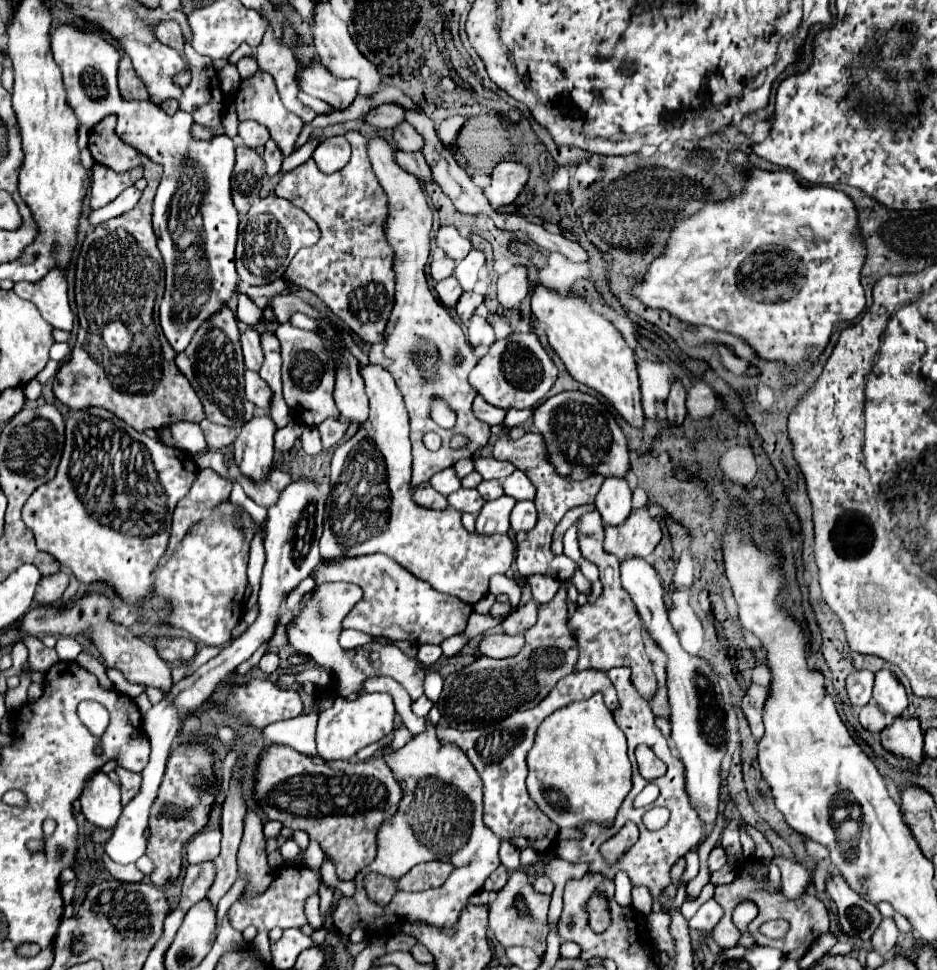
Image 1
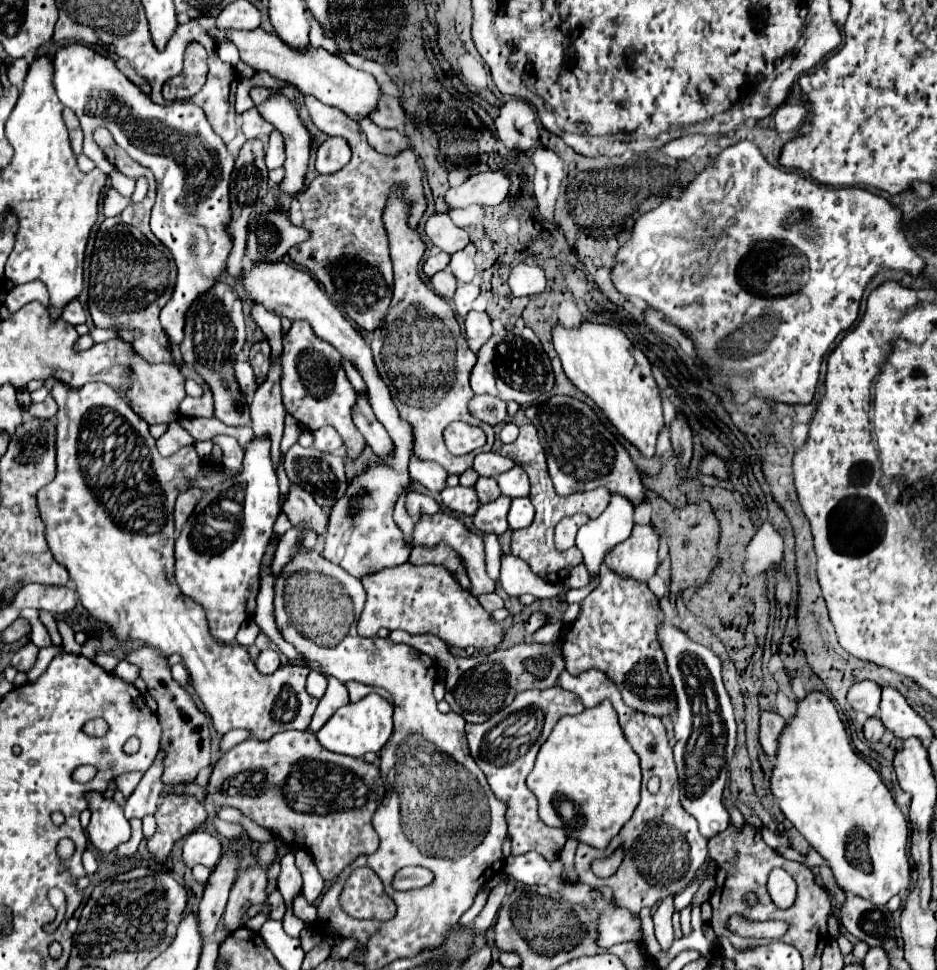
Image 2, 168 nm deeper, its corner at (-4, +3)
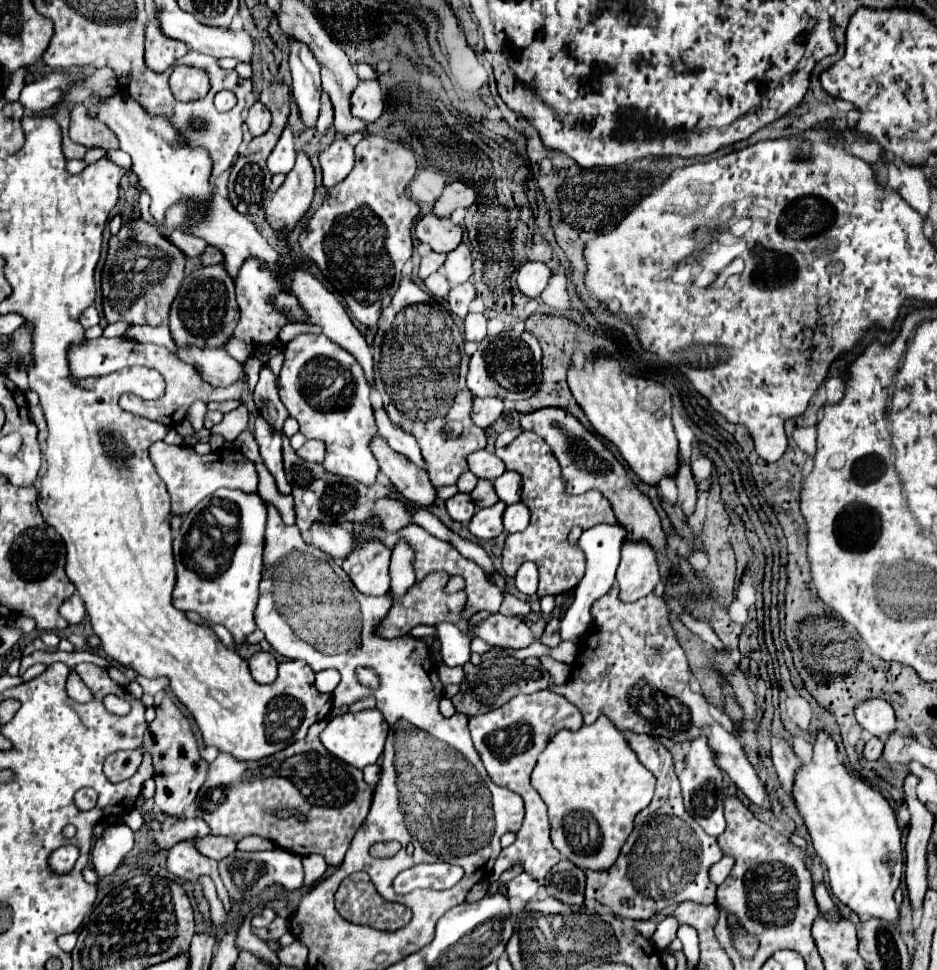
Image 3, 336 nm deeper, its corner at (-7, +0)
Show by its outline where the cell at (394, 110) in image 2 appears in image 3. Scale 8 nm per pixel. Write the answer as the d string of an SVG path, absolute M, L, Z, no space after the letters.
M359 82L355 94L351 96L351 112L367 122L375 122L383 116L387 108L385 92L379 82Z

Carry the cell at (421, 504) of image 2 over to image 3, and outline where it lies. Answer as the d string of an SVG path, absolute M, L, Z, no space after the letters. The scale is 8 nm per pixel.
M383 498L373 506L371 514L381 516L383 530L387 530L387 532L397 532L411 524L411 510L401 500L395 502L391 498Z

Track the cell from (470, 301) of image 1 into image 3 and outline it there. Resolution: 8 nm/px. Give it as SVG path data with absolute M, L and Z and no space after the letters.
M471 282L453 286L453 288L449 290L449 296L447 296L449 310L451 310L455 316L465 318L467 312L469 312L469 304L471 304L473 298L475 298L475 288L473 288Z

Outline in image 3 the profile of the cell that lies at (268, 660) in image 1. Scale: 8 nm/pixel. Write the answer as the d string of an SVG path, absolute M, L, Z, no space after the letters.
M257 652L249 658L249 670L259 684L271 684L277 678L277 658L273 652Z

